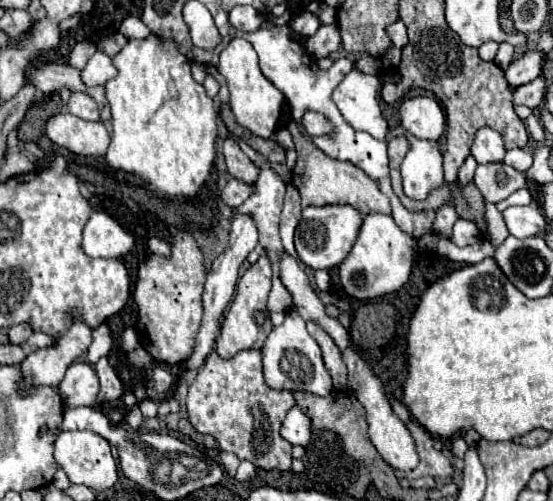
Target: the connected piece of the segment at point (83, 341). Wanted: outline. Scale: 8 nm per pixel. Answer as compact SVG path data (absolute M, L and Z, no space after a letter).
M75 319L71 329L57 339L55 347L39 349L31 353L21 365L21 377L27 385L49 385L57 387L67 371L67 367L83 353L87 353L87 347L91 345L91 329L81 321Z

